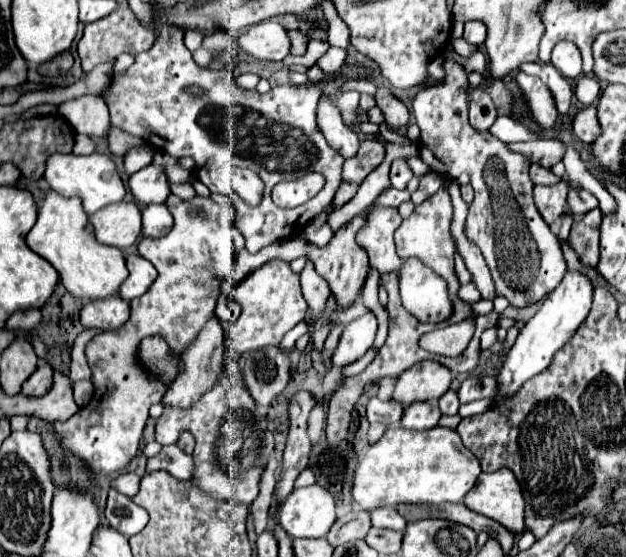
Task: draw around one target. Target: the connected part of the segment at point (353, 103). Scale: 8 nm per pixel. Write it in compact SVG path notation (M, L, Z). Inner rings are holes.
M346 92L340 94L340 98L335 98L334 104L342 110L344 122L350 126L356 116L356 108L359 106L360 94L358 92Z

